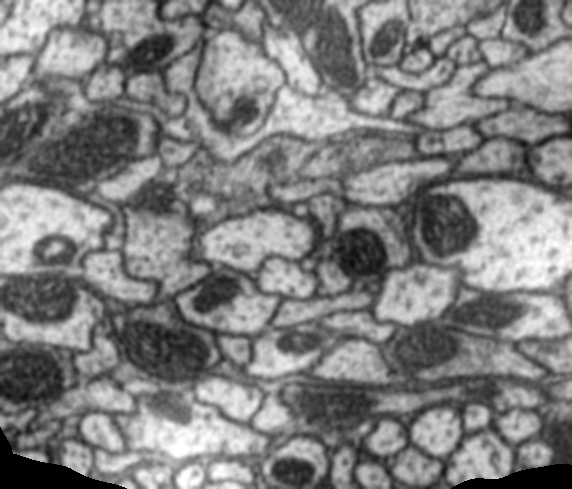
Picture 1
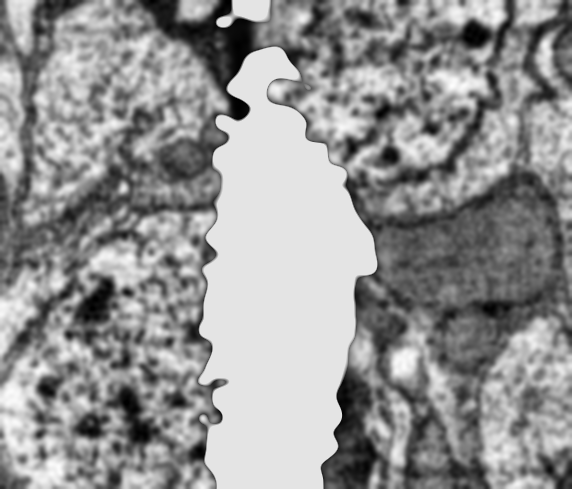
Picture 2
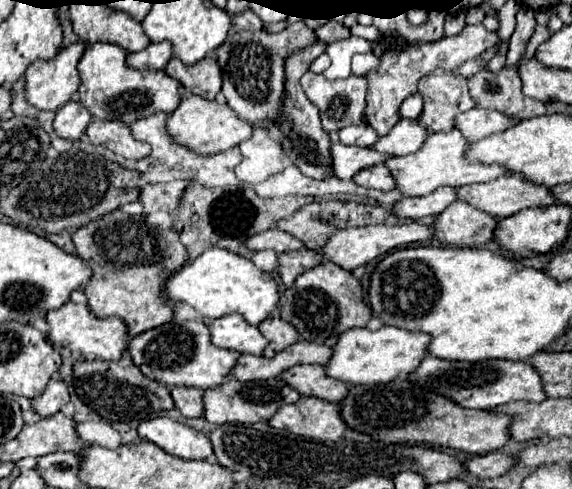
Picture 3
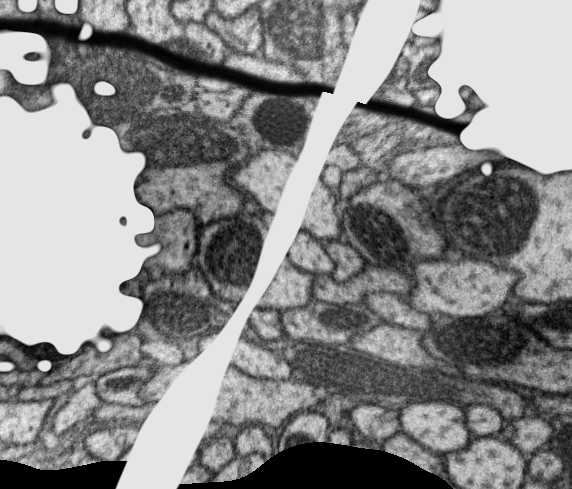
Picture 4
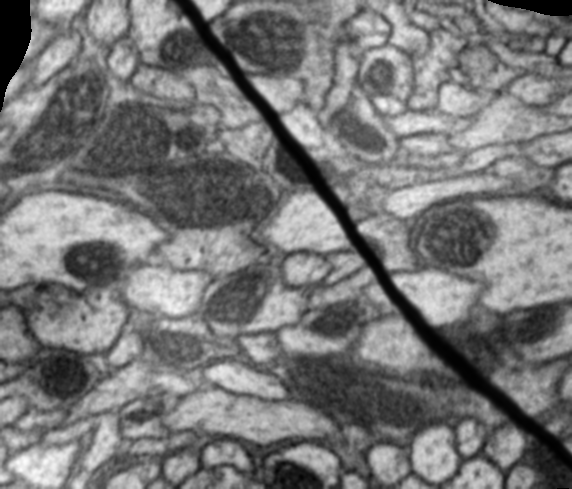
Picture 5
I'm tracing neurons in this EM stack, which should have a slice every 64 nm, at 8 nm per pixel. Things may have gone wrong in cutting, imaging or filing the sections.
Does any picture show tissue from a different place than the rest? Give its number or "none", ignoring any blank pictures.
2

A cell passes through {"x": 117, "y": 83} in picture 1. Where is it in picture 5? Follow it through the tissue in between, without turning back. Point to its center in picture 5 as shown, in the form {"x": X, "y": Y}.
{"x": 123, "y": 59}

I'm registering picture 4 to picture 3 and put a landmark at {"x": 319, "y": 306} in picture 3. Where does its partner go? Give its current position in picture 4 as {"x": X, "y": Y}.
{"x": 370, "y": 229}

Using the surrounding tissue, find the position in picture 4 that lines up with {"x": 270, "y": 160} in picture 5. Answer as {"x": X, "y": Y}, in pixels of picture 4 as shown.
{"x": 249, "y": 119}

